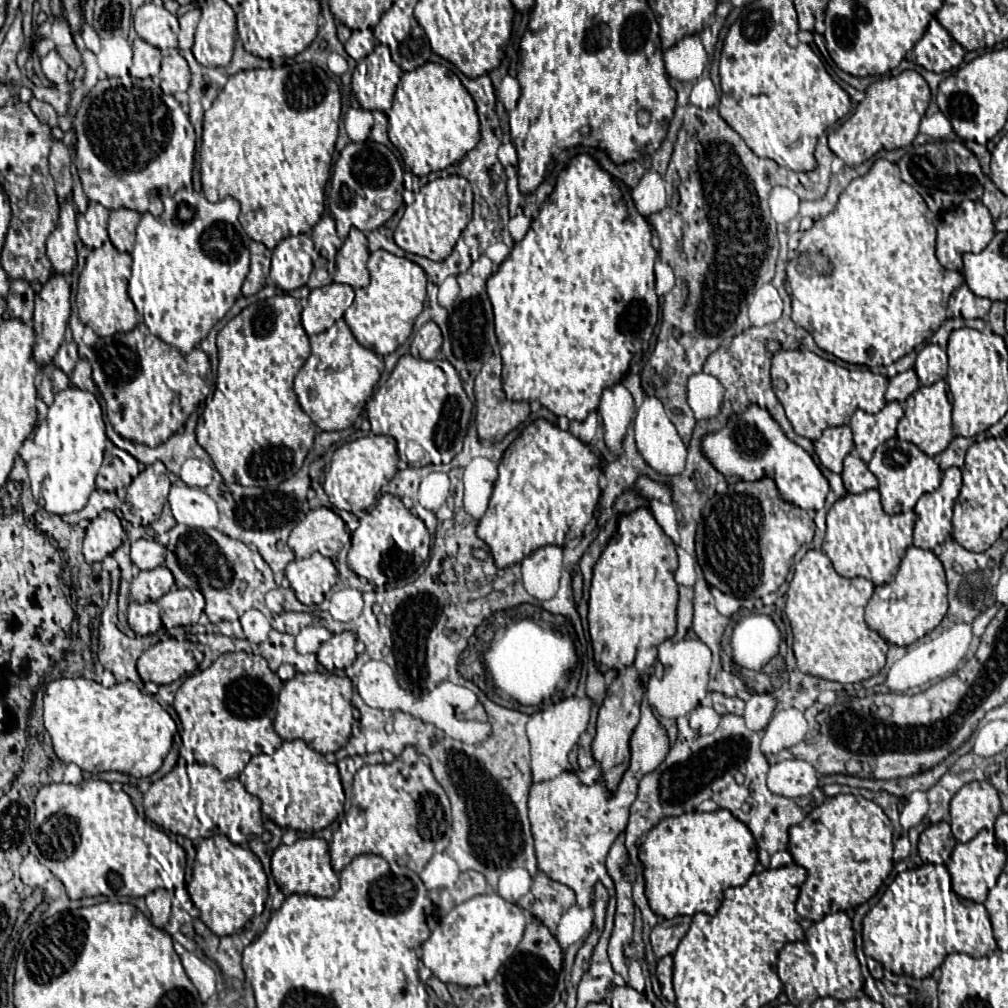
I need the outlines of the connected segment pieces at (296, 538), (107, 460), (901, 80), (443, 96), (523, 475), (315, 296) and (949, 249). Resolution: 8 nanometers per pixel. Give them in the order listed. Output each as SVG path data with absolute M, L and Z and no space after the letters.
M316 508L290 532L288 546L298 558L308 558L320 552L326 558L336 560L338 552L350 540L350 532L344 520L330 508Z
M123 450L122 460L106 452L95 479L96 487L108 492L114 491L120 499L124 499L127 486L140 473L138 464L133 456Z
M904 70L898 76L880 78L868 86L866 98L858 104L856 112L834 130L838 144L830 144L830 148L852 168L860 166L880 150L906 148L916 138L928 104L930 88L916 70Z
M426 62L412 72L404 72L394 104L386 114L390 142L400 150L404 164L416 176L426 176L460 162L480 138L480 122L474 100L462 86L460 78L442 64Z
M546 420L528 424L498 464L490 506L476 530L478 538L490 548L494 564L510 568L542 546L562 548L568 534L582 536L586 524L594 518L600 474L598 456L576 436Z
M328 284L316 288L308 296L308 304L302 312L302 324L308 336L328 330L336 320L344 316L354 300L352 286L346 284Z
M964 200L958 208L946 212L938 224L938 240L936 240L935 253L938 262L946 268L946 270L962 270L962 254L966 252L982 252L988 242L994 236L994 220L990 216L990 212L986 210L986 206L976 200Z

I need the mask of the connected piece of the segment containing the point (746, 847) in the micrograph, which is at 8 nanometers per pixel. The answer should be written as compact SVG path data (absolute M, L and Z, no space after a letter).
M728 810L716 812L690 812L676 818L664 818L654 826L646 840L640 846L638 858L644 866L644 882L646 882L646 898L654 914L662 918L676 916L694 916L696 912L704 912L714 916L722 902L722 892L730 886L742 886L754 872L758 862L758 850L754 836L748 826L736 820Z

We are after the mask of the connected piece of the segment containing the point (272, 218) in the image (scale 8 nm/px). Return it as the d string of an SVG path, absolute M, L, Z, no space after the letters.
M302 62L302 64L284 64L280 68L256 68L256 70L242 70L234 76L228 78L226 86L222 88L222 92L218 94L218 98L212 102L212 106L206 110L204 116L204 134L202 134L202 148L200 148L200 176L202 190L204 196L210 202L218 202L226 196L232 196L240 202L242 206L242 226L246 230L246 234L256 240L262 242L266 248L274 250L274 246L288 236L298 236L298 234L310 234L312 228L316 226L316 222L320 220L325 212L326 184L330 178L330 166L332 166L332 154L334 154L334 142L338 138L338 124L340 124L340 90L338 84L320 68L314 66L310 62Z

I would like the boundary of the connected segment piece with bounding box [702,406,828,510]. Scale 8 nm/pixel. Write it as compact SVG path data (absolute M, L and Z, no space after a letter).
M748 406L746 412L730 416L728 424L720 432L708 434L704 438L702 450L710 458L714 468L724 476L738 476L750 482L760 480L762 476L770 476L774 478L782 498L790 504L796 504L802 510L824 508L828 480L822 476L812 456L798 444L790 442L774 422L774 418L760 406Z

